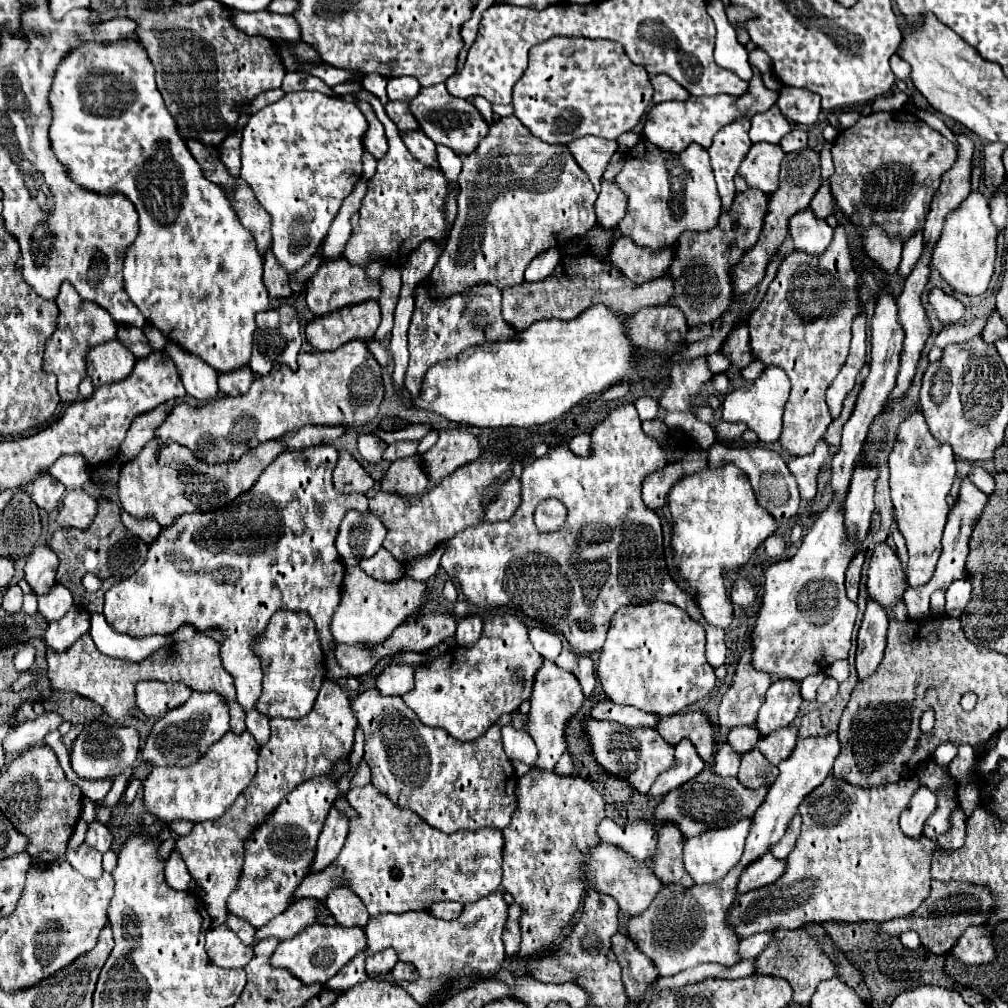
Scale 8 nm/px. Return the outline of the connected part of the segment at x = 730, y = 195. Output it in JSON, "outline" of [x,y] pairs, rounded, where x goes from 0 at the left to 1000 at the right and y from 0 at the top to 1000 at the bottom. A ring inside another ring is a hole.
{"outline":[[[730,119],[711,131],[705,147],[701,149],[705,155],[705,165],[711,179],[711,188],[715,194],[715,206],[725,206],[729,198],[729,183],[727,175],[739,151],[743,149],[743,119]]]}

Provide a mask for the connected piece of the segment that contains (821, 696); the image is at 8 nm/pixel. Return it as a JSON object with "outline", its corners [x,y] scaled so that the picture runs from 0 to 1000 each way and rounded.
{"outline":[[[820,671],[820,675],[818,675],[818,677],[813,681],[813,685],[811,685],[811,696],[813,696],[813,698],[820,698],[820,696],[830,688],[830,683],[832,683],[830,675]]]}

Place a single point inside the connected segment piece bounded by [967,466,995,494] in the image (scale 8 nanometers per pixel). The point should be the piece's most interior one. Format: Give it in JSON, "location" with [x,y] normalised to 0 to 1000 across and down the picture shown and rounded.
{"location":[972,472]}

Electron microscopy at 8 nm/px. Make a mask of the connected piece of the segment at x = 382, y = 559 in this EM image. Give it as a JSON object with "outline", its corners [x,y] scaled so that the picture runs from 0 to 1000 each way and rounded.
{"outline":[[[378,544],[370,554],[360,556],[356,562],[358,562],[366,571],[376,573],[376,575],[380,575],[380,577],[392,577],[392,575],[396,575],[396,573],[402,571],[398,558],[394,558],[382,544]]]}

